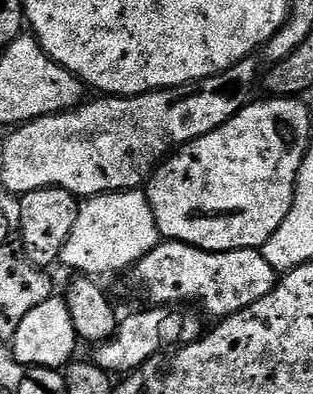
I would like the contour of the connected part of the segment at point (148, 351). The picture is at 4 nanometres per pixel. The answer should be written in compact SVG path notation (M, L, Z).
M159 305L147 308L130 314L126 319L121 318L111 339L99 342L93 348L95 351L92 354L92 360L95 365L113 375L127 375L140 369L145 362L153 360L157 356L156 353L164 347L173 348L179 343L185 345L200 340L204 326L202 327L201 321L194 315L185 317L180 305Z

